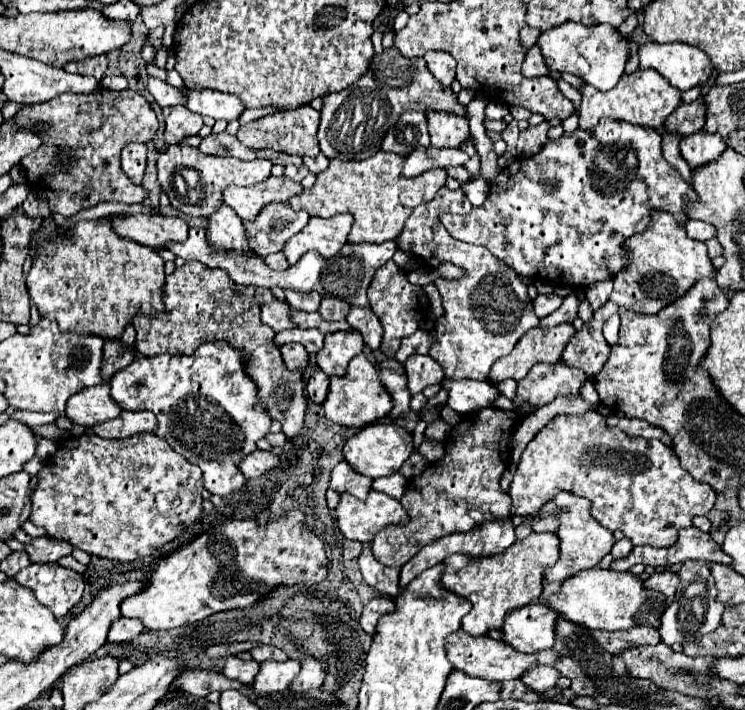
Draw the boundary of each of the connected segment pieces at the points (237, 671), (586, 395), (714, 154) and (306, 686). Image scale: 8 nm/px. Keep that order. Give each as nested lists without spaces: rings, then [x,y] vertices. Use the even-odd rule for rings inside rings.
[[[228,656],[226,658],[226,664],[224,664],[224,676],[226,678],[232,678],[232,680],[240,680],[244,686],[252,686],[254,684],[254,678],[258,674],[258,662],[250,660],[250,662],[244,662],[244,660],[238,660],[236,656]]]
[[[586,380],[586,382],[584,382],[580,394],[582,394],[582,398],[584,398],[588,404],[600,404],[598,392],[594,390],[594,382],[592,382],[592,380]]]
[[[696,132],[692,136],[686,136],[680,140],[680,152],[682,158],[692,166],[704,166],[708,162],[714,162],[722,152],[726,150],[722,138],[718,134],[706,134],[706,132]]]
[[[306,658],[302,660],[302,670],[290,684],[290,692],[294,694],[306,694],[314,688],[320,688],[326,678],[326,662],[316,660],[316,658]]]

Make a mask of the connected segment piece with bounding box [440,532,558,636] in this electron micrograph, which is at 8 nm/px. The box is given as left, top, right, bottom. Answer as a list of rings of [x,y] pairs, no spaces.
[[[552,532],[530,534],[524,540],[516,540],[506,552],[496,554],[496,556],[488,556],[488,558],[468,558],[464,554],[448,556],[444,560],[444,572],[442,572],[440,584],[448,592],[454,592],[454,594],[468,598],[472,602],[472,610],[462,620],[462,630],[472,636],[484,636],[490,632],[490,628],[500,630],[504,616],[510,610],[516,610],[516,606],[528,606],[530,602],[538,602],[538,596],[542,594],[544,570],[550,568],[552,564],[556,564],[556,560],[558,560],[558,538]]]

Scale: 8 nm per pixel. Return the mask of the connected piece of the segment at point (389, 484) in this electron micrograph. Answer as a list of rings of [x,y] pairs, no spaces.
[[[396,472],[396,474],[392,474],[392,476],[386,476],[386,478],[376,478],[374,480],[374,484],[372,484],[372,488],[374,490],[386,490],[390,496],[394,496],[396,500],[400,500],[402,498],[402,494],[404,494],[404,486],[406,484],[406,480]]]

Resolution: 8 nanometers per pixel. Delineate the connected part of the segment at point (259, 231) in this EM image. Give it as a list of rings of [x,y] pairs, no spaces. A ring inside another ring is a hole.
[[[268,204],[254,222],[246,222],[254,254],[268,256],[280,252],[284,242],[296,236],[308,222],[308,212],[294,212],[288,204]]]

